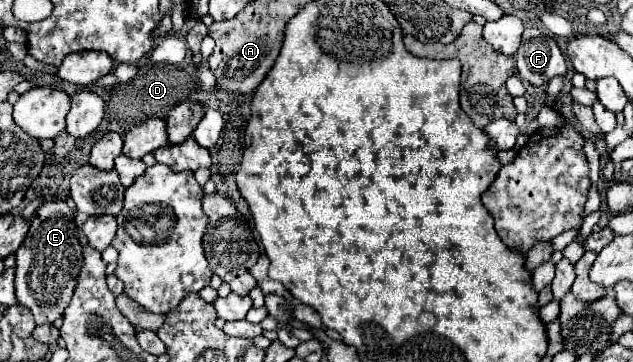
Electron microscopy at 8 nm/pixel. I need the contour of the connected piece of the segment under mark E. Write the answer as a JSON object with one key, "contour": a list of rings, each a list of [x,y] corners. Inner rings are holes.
{"contour":[[[62,200],[46,202],[28,222],[30,222],[30,230],[26,234],[26,240],[16,252],[16,298],[22,306],[30,308],[36,324],[52,324],[56,318],[62,316],[64,308],[68,306],[76,286],[78,270],[82,268],[82,248],[78,242],[78,226],[70,206]]]}

